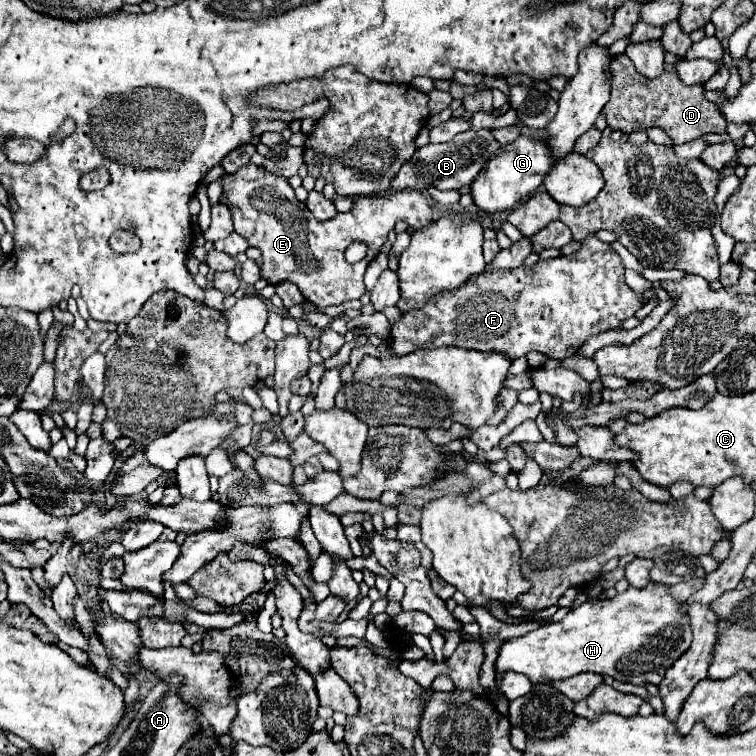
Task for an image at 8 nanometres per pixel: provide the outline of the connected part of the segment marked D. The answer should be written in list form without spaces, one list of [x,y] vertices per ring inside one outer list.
[[[618,54],[612,60],[612,96],[604,106],[604,116],[612,130],[630,134],[636,124],[644,128],[660,126],[672,138],[674,144],[686,144],[706,134],[726,132],[726,120],[720,114],[718,104],[708,102],[704,96],[704,84],[680,84],[676,72],[664,72],[660,78],[648,80],[640,76],[626,54]]]

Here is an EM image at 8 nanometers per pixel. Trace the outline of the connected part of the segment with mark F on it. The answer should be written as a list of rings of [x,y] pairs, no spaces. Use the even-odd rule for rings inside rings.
[[[588,236],[582,240],[582,248],[570,256],[538,260],[532,268],[520,266],[516,270],[482,272],[480,276],[472,276],[472,280],[454,292],[440,292],[432,296],[424,308],[410,310],[398,322],[394,322],[390,342],[396,356],[410,354],[416,348],[460,346],[482,352],[504,352],[510,360],[526,356],[532,350],[542,352],[554,360],[564,360],[568,358],[568,350],[570,356],[574,356],[590,336],[620,328],[622,320],[634,316],[640,306],[642,304],[636,294],[624,282],[624,264],[620,256],[616,256],[610,244],[600,242],[596,236]]]

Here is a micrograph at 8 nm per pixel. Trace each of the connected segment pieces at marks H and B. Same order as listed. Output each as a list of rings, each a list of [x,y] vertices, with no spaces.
[[[650,582],[646,588],[630,588],[622,594],[616,594],[614,600],[588,600],[578,608],[572,608],[564,620],[542,626],[526,636],[506,640],[498,650],[496,674],[502,676],[506,672],[518,672],[530,678],[532,684],[558,682],[572,678],[582,672],[594,672],[602,676],[612,676],[620,682],[630,682],[636,686],[660,684],[664,672],[682,656],[682,652],[692,642],[690,618],[680,610],[680,604],[672,600],[668,586]]]
[[[468,130],[458,134],[454,140],[446,144],[428,144],[414,152],[414,156],[400,168],[400,172],[392,178],[390,186],[392,190],[404,190],[404,188],[416,188],[418,192],[424,192],[428,186],[436,186],[438,190],[460,190],[462,186],[472,184],[484,164],[496,156],[500,150],[498,140],[492,136],[492,130]]]

